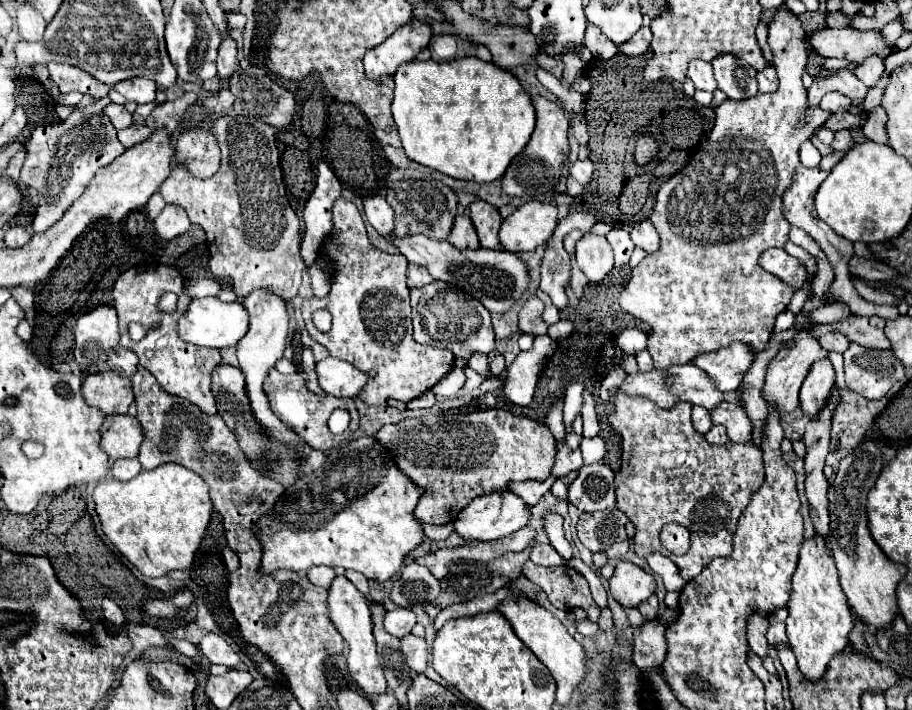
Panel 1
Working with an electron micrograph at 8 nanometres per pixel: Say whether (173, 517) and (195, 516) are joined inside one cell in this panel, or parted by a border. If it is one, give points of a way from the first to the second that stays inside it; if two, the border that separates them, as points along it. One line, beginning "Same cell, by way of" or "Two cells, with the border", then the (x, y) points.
Same cell, by way of (184, 517)

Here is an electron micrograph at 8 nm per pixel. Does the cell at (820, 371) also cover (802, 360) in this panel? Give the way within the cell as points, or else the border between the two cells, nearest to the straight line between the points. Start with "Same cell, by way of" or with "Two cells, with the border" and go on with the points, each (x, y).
Two cells, with the border (800, 406), (799, 392), (804, 379), (806, 379), (810, 372), (810, 367), (816, 361), (828, 358)

